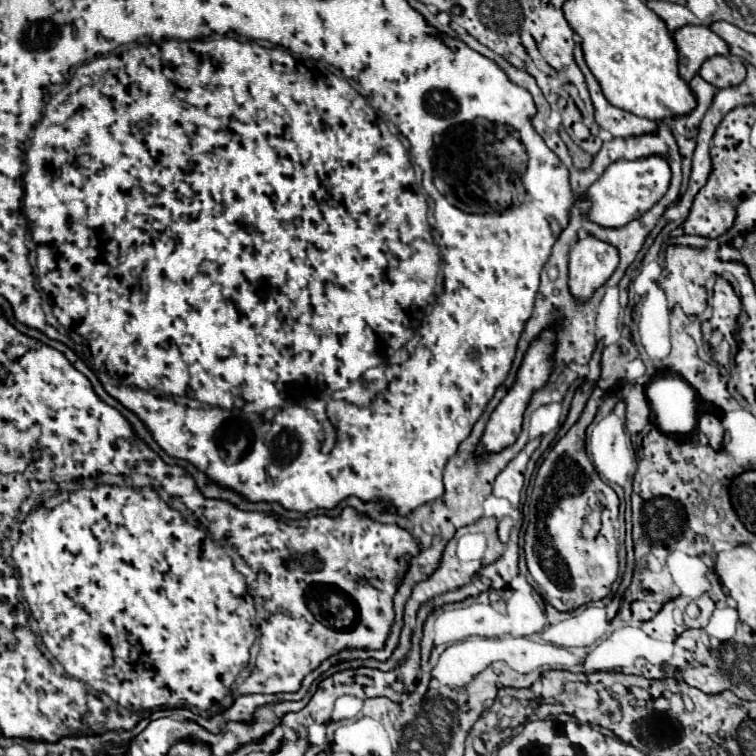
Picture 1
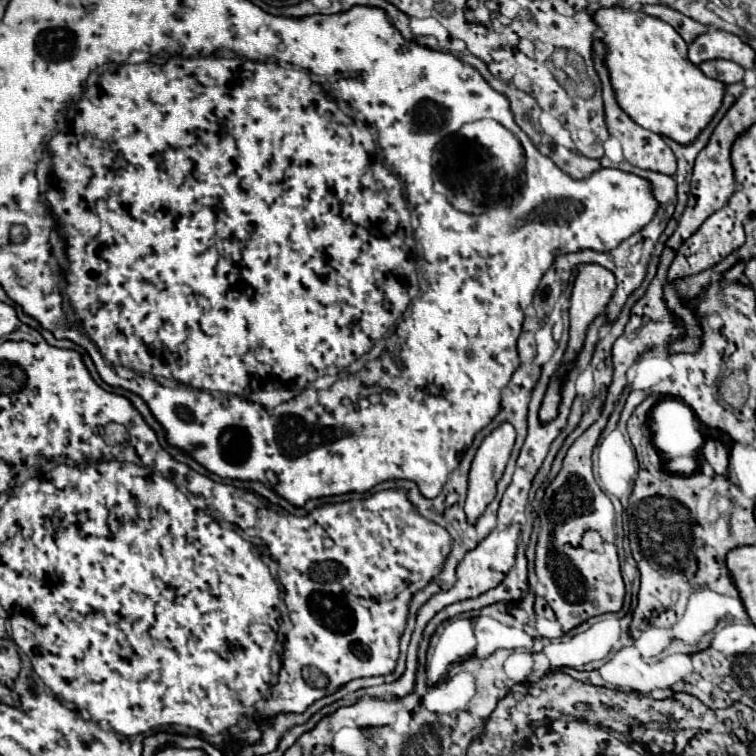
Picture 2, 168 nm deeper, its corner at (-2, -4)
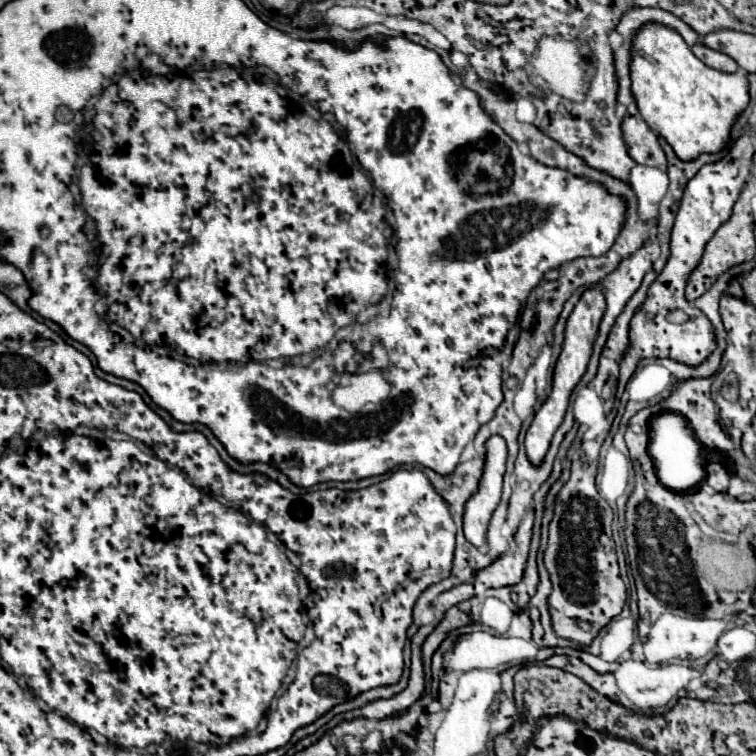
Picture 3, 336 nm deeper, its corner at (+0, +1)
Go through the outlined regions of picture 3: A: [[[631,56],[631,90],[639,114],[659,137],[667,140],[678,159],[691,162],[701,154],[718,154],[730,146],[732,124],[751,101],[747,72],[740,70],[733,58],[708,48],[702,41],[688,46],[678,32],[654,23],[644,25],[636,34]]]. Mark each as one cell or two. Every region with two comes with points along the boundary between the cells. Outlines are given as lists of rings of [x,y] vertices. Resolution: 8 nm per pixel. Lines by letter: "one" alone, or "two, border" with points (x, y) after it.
A: two, border (691, 47), (691, 51), (712, 68), (727, 72), (739, 70)

